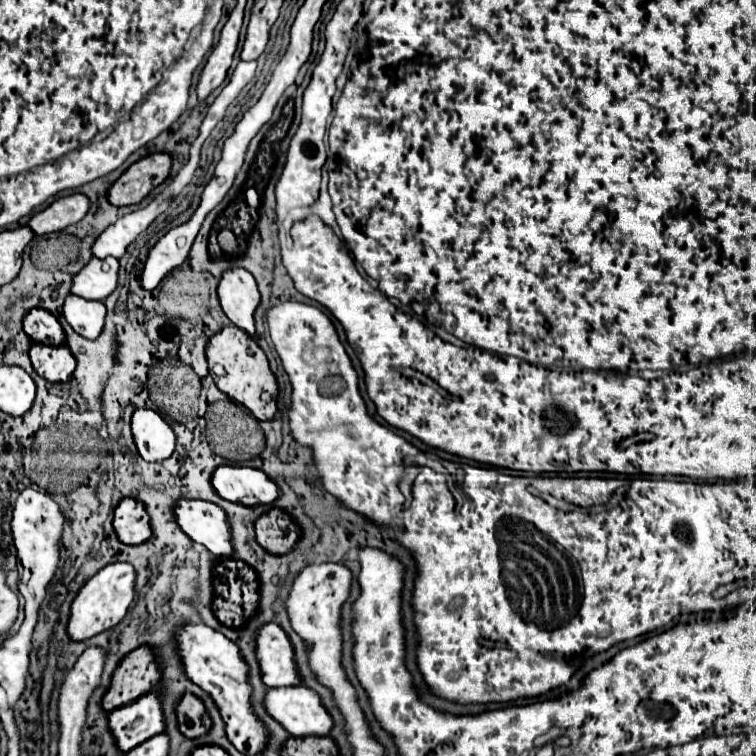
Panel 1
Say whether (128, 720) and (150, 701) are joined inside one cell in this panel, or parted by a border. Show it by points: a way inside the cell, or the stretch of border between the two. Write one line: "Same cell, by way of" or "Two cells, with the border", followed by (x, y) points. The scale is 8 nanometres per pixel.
Same cell, by way of (132, 712)

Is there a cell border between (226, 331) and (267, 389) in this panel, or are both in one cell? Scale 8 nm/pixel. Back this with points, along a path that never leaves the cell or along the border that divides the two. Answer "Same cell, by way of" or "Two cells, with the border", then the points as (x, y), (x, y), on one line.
Same cell, by way of (248, 360)

